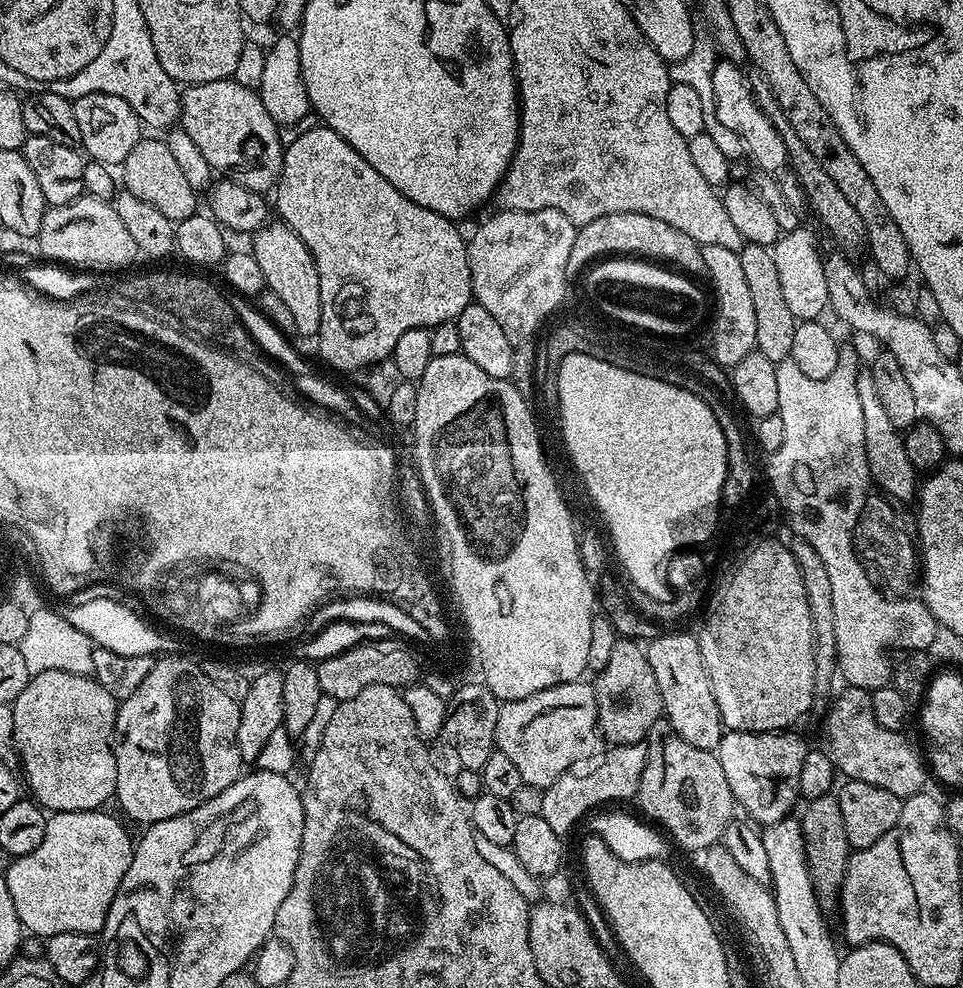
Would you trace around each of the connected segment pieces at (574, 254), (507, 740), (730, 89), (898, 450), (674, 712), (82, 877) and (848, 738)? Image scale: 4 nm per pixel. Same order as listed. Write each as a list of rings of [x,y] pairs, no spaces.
[[[606,214],[602,218],[594,218],[594,222],[579,225],[574,246],[570,246],[570,262],[566,266],[566,274],[570,278],[576,278],[576,275],[579,277],[589,265],[601,258],[643,258],[645,261],[671,266],[684,274],[704,272],[702,250],[694,238],[682,234],[682,230],[674,230],[674,226],[667,222],[650,218],[650,214]]]
[[[583,679],[569,684],[550,686],[538,694],[500,705],[496,746],[507,754],[526,784],[548,788],[588,752],[592,739],[597,739],[596,689]]]
[[[732,58],[712,65],[712,85],[714,86],[714,102],[716,103],[716,117],[722,126],[726,126],[740,140],[743,151],[764,172],[776,176],[780,171],[789,167],[786,146],[779,137],[778,130],[771,125],[770,118],[766,116],[753,92],[753,85],[749,77],[744,77],[742,69],[736,65]]]
[[[861,369],[856,376],[858,386],[858,400],[862,405],[863,433],[865,435],[867,466],[869,477],[881,487],[886,496],[902,504],[908,504],[915,499],[918,492],[918,472],[906,455],[903,435],[896,429],[886,410],[883,409],[881,399],[878,398],[877,387],[869,369]]]
[[[668,632],[649,640],[646,644],[650,670],[654,670],[654,679],[662,694],[663,715],[675,735],[680,736],[690,746],[698,746],[707,752],[720,744],[726,731],[718,702],[714,702],[714,690],[710,686],[708,671],[702,658],[699,639],[688,632]]]
[[[104,810],[51,813],[38,850],[30,850],[30,854],[17,856],[11,861],[12,865],[6,869],[10,898],[14,898],[14,910],[18,910],[18,918],[27,931],[29,928],[41,938],[71,932],[103,933],[110,902],[114,902],[114,894],[118,894],[118,886],[132,861],[134,847],[133,837],[128,837],[127,830],[106,813]]]
[[[844,686],[840,693],[835,693],[836,701],[828,712],[828,745],[826,751],[836,766],[837,773],[841,777],[857,780],[858,782],[870,782],[870,786],[882,786],[882,790],[890,790],[890,794],[901,798],[907,798],[925,787],[924,772],[926,776],[926,764],[918,753],[912,749],[912,744],[907,740],[907,735],[886,730],[878,718],[874,718],[874,706],[872,705],[872,693],[866,688],[854,688]]]

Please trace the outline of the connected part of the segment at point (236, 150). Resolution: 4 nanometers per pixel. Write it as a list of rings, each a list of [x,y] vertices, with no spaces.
[[[229,78],[205,84],[189,84],[183,89],[180,98],[179,127],[190,134],[190,142],[202,150],[202,158],[206,158],[209,169],[227,174],[252,192],[268,194],[280,183],[280,172],[284,169],[284,148],[280,144],[281,129],[271,120],[260,100],[259,91],[240,85],[236,79]]]

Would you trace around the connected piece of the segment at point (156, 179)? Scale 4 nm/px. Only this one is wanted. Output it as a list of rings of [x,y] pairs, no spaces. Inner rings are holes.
[[[140,139],[134,146],[134,150],[130,150],[130,154],[126,154],[122,171],[124,171],[122,184],[126,191],[134,194],[134,198],[144,199],[149,206],[162,210],[162,214],[166,214],[166,218],[179,222],[198,212],[198,206],[196,206],[197,189],[192,188],[190,181],[182,175],[178,161],[174,159],[174,154],[170,154],[167,139]]]

